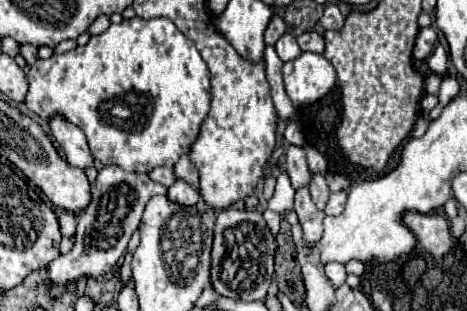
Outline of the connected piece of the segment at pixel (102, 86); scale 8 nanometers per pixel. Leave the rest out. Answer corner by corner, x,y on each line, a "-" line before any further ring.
140,17
124,19
118,25
110,25
104,33
100,33
96,37
90,37
90,41
84,47
76,47
74,51
68,51
64,55
52,55
50,59
38,59
30,67
30,71
28,71
28,83
30,83
30,89
28,89
28,95
24,99
28,109
32,109
36,115
40,115
44,119
50,119
54,113
64,115
68,121
72,121
74,125
78,125
84,131
84,135
88,139
88,145
90,145
90,151
92,151
94,159
100,165
118,165
124,171
144,171
144,173
150,173
154,167
160,167
160,165
172,167
182,155
188,153
190,145
198,137
200,123
206,119
206,115
210,111
210,77
208,77
208,67
202,61
194,41
184,37
176,29
176,25
170,19
166,19
166,17
156,17
156,19
140,19

